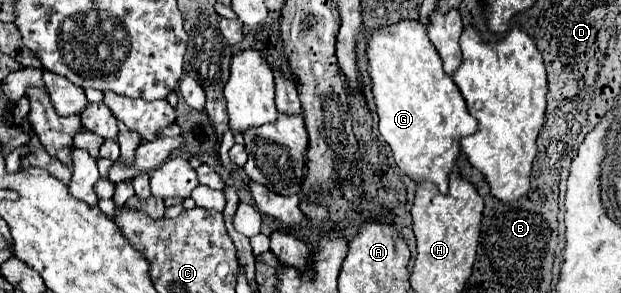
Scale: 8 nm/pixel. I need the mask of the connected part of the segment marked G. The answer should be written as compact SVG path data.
M399 20L397 24L373 30L367 36L367 72L379 116L379 134L391 146L397 166L415 182L431 180L441 194L447 194L449 172L461 152L459 138L473 134L477 130L477 122L467 112L465 98L457 90L457 84L449 74L445 74L443 60L427 38L427 26L419 20Z

